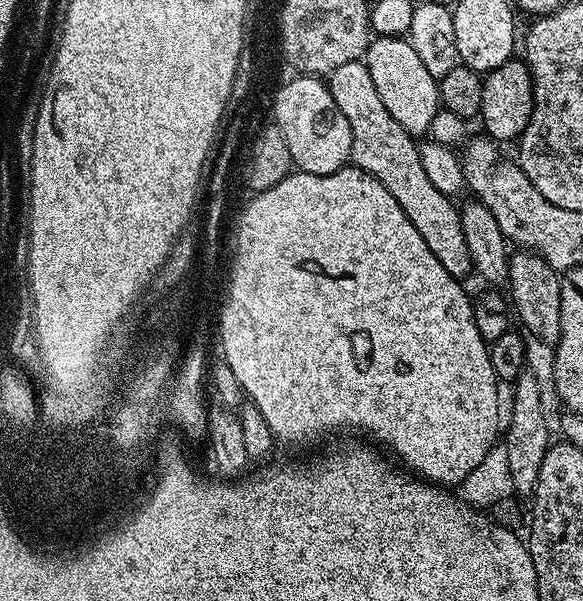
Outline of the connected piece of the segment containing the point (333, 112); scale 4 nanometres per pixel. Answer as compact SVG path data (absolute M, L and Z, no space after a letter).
M293 75L278 93L271 97L271 117L287 139L294 166L302 173L331 175L346 168L351 158L351 127L347 115L335 107L328 84L317 75Z

